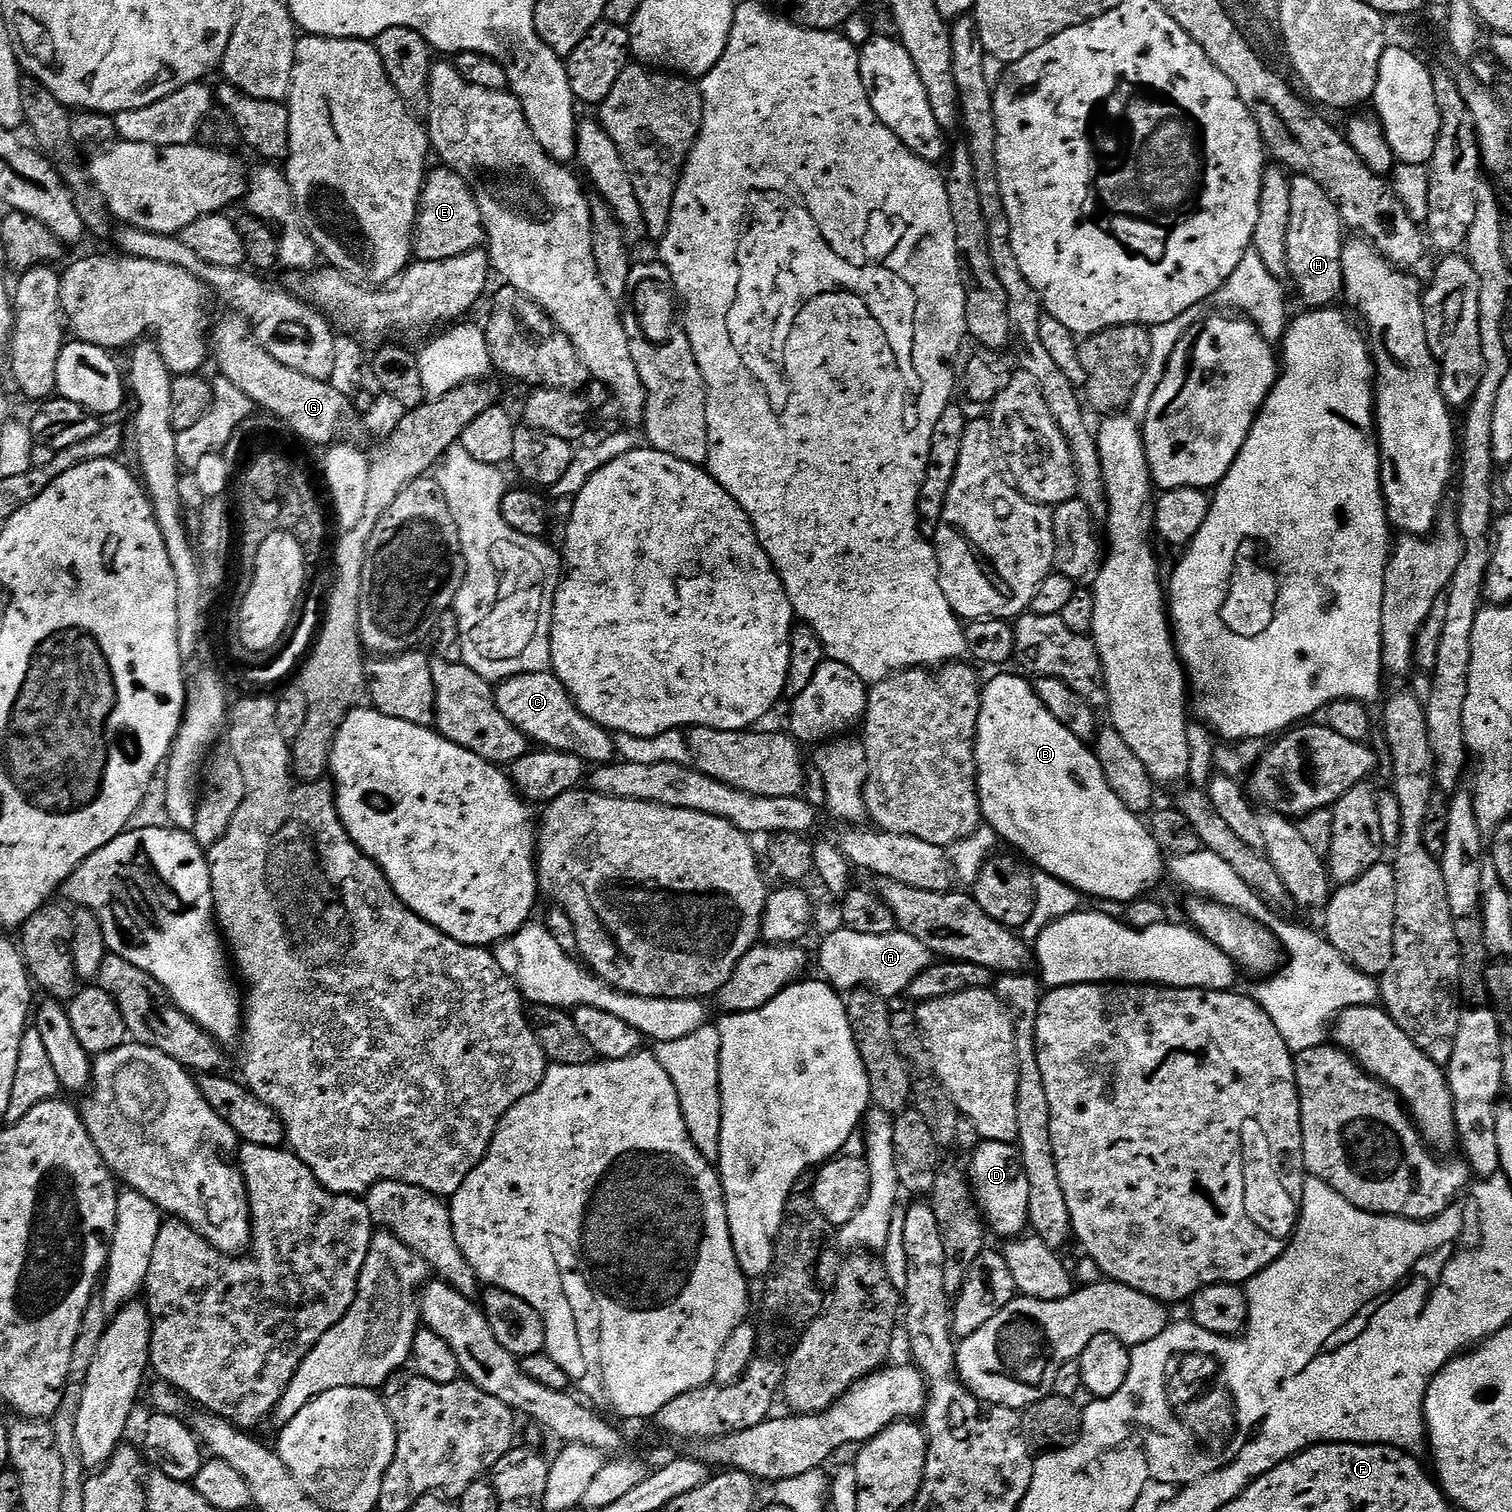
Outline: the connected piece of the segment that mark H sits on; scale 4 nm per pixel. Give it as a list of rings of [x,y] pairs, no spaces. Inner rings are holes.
[[[1296,174],[1291,181],[1290,230],[1286,234],[1288,273],[1309,309],[1326,308],[1335,305],[1344,290],[1342,254],[1346,243],[1346,225],[1338,214],[1338,206],[1330,202],[1330,194],[1326,194],[1314,178]]]

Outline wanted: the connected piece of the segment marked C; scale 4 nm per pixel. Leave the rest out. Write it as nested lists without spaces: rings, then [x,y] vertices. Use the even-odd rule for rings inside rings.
[[[526,672],[521,676],[512,676],[499,681],[494,691],[498,710],[502,710],[502,714],[506,714],[506,718],[510,718],[512,725],[529,741],[536,743],[537,740],[537,745],[545,748],[581,756],[592,766],[613,763],[617,755],[613,733],[582,714],[555,672]]]

